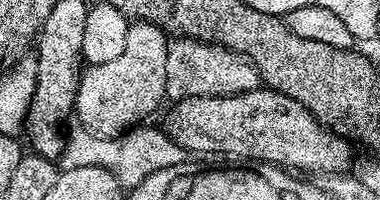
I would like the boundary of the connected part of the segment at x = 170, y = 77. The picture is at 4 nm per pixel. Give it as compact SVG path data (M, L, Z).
M176 36L167 46L165 59L165 91L172 102L189 96L225 96L260 88L259 72L243 56L209 41Z

